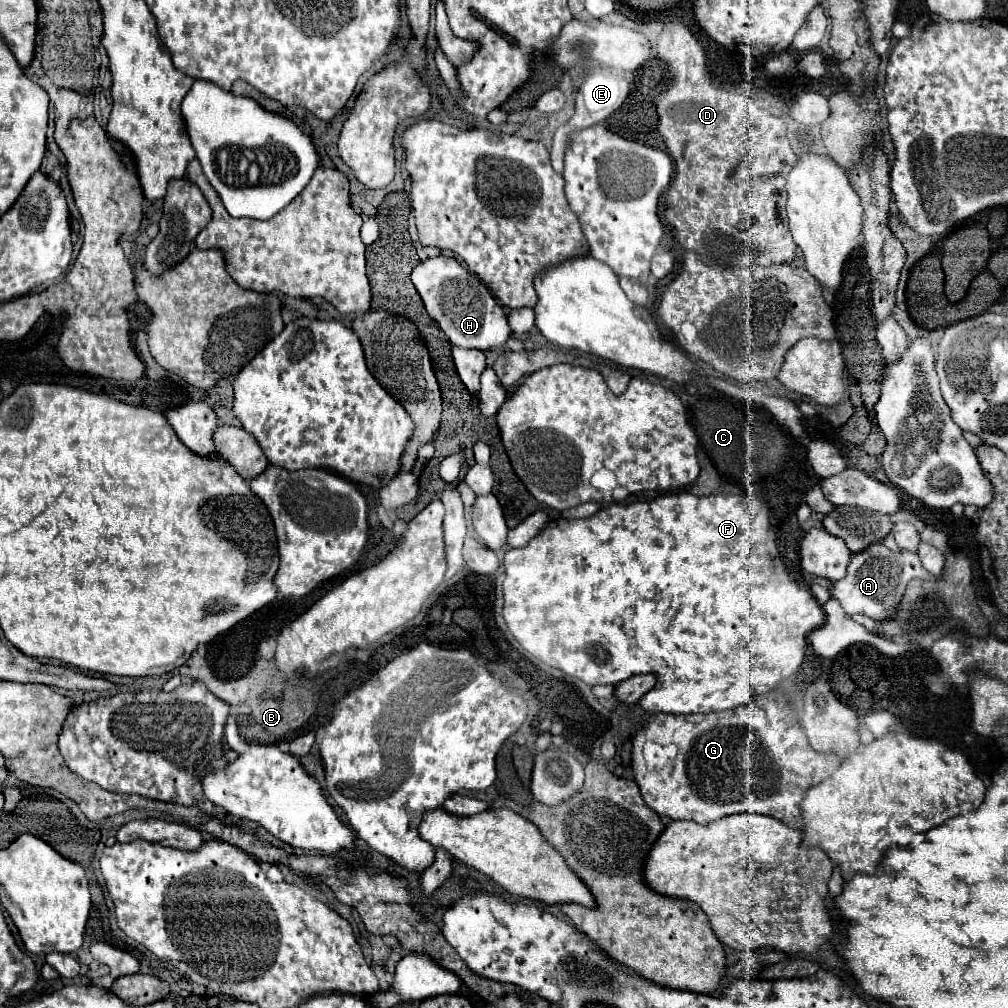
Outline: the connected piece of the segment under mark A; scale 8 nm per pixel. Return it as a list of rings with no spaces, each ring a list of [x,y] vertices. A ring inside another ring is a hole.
[[[872,544],[868,548],[864,548],[858,554],[852,554],[846,576],[838,582],[832,582],[832,590],[830,594],[840,600],[842,608],[848,614],[866,614],[874,620],[884,620],[890,618],[894,614],[894,606],[898,606],[906,584],[916,578],[916,576],[924,576],[928,574],[918,560],[916,552],[892,552],[890,548],[886,548],[884,544]]]

